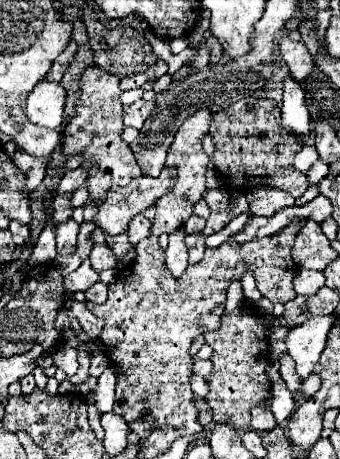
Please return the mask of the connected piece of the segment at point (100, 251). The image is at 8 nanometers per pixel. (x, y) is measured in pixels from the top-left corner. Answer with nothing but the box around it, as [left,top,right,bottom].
[89,243,119,273]

